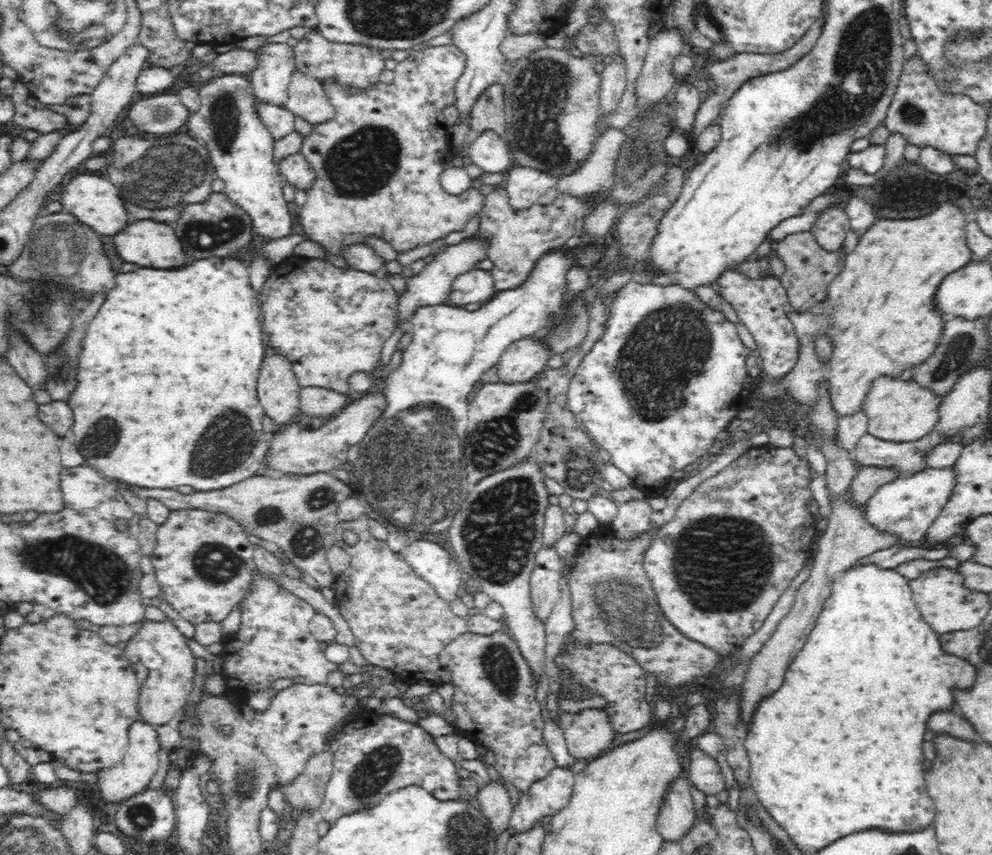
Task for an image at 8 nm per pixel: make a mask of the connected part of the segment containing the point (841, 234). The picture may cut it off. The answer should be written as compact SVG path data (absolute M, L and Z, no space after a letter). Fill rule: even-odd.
M844 205L830 206L822 210L814 219L810 232L814 234L818 245L828 252L838 251L850 231L849 216Z

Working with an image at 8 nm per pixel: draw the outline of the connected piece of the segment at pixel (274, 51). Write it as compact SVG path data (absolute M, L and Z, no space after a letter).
M286 43L266 45L260 51L259 60L258 68L244 74L252 85L255 97L258 101L284 106L288 98L288 87L292 73L297 70L293 48Z

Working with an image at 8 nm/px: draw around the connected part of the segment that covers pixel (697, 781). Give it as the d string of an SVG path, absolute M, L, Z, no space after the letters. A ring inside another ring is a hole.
M697 748L690 754L687 773L694 787L708 796L725 789L725 779L718 761Z

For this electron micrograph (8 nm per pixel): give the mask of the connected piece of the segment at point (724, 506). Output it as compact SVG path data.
M770 444L752 447L718 472L716 476L698 483L693 492L679 504L673 518L661 527L654 529L654 539L644 553L644 568L650 579L651 587L654 589L659 609L686 638L712 648L721 658L724 658L735 647L742 646L746 637L760 630L780 596L784 594L792 580L804 568L812 554L815 518L807 507L808 499L813 498L812 491L810 491L812 479L816 479L816 476L810 464L805 458L797 456L792 447L776 447Z

